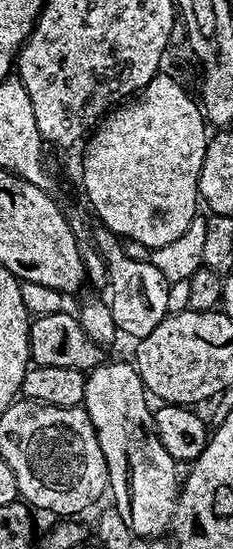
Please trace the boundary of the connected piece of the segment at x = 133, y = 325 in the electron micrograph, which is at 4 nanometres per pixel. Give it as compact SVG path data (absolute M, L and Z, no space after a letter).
M100 226L93 231L92 244L104 258L108 283L108 303L119 333L139 340L147 337L169 313L171 285L150 261L134 260L124 250L123 241L113 231Z

